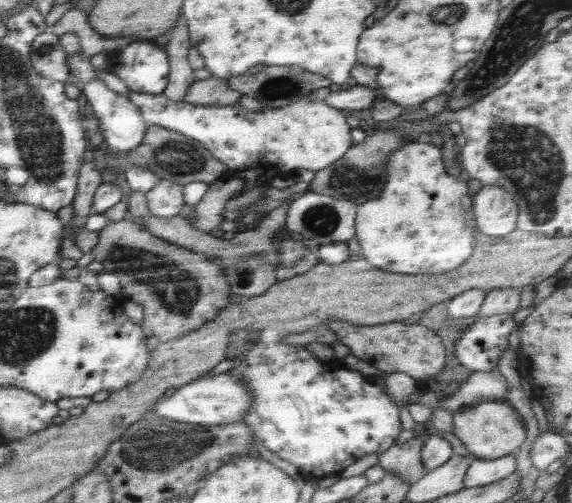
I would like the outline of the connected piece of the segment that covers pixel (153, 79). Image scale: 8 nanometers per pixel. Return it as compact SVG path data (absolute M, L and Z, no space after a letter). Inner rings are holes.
M133 41L121 50L121 55L117 55L113 73L125 82L130 91L142 94L161 94L168 84L168 73L170 72L169 56L164 47L158 47L152 41Z

